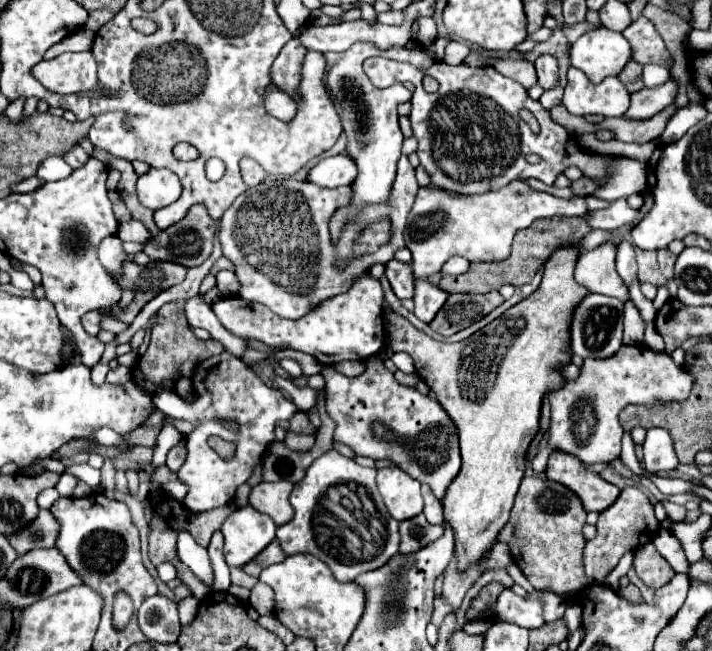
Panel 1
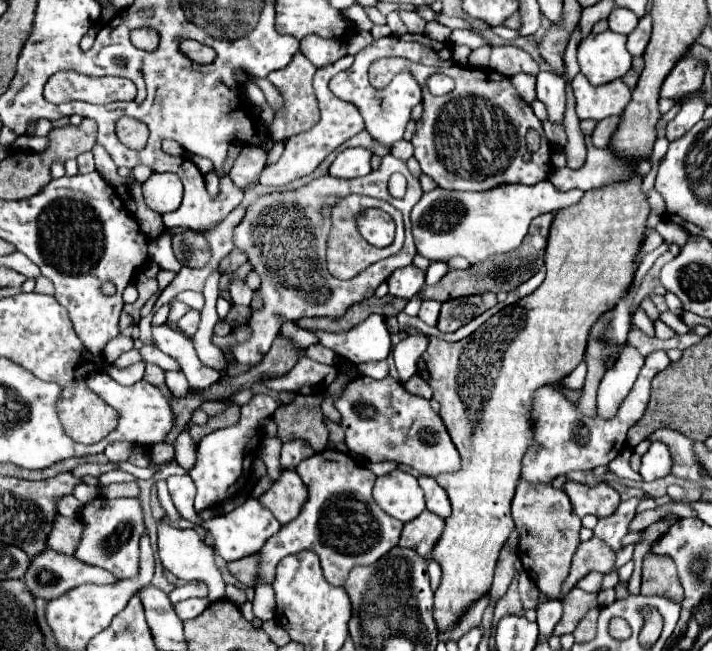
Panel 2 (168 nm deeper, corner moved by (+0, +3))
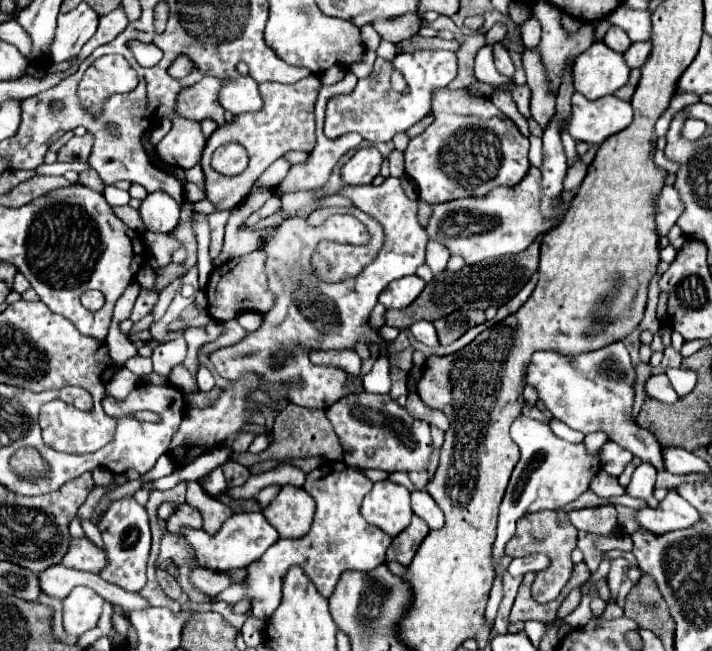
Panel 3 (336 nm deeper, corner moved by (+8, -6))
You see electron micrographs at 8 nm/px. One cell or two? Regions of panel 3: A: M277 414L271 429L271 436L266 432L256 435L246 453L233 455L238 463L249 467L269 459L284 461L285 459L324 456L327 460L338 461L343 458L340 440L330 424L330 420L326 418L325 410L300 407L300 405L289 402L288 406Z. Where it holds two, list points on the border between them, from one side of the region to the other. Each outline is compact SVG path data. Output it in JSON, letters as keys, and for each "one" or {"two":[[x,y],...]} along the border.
{"A":{"two":[[271,436],[270,441],[262,451],[256,453],[247,451]]}}

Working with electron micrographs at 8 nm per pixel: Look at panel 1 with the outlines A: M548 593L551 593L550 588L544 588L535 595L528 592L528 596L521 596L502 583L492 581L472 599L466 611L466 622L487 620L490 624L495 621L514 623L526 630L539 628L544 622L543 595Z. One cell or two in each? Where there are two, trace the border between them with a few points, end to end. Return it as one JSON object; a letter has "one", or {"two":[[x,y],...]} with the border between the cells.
{"A":{"two":[[504,587],[494,603],[494,617],[496,620]]}}

